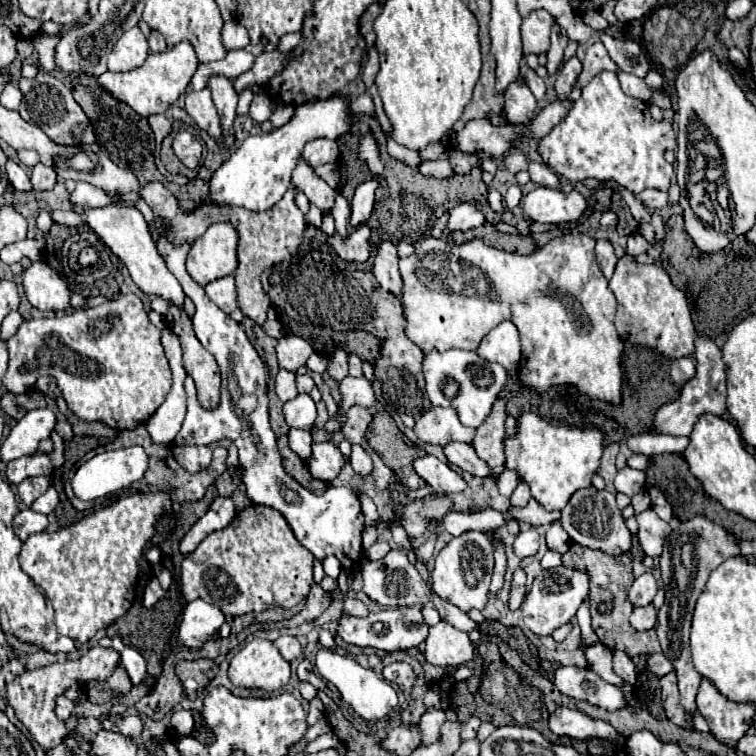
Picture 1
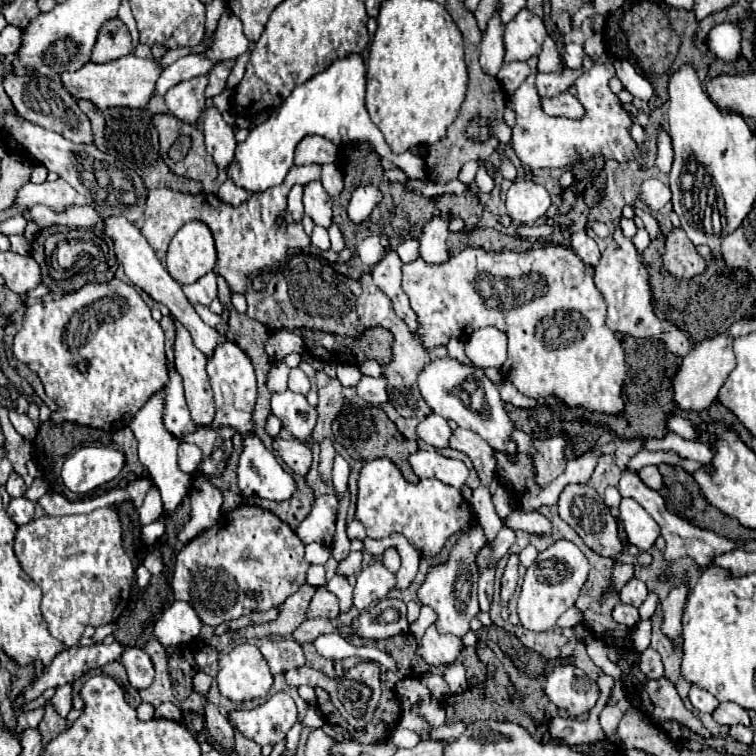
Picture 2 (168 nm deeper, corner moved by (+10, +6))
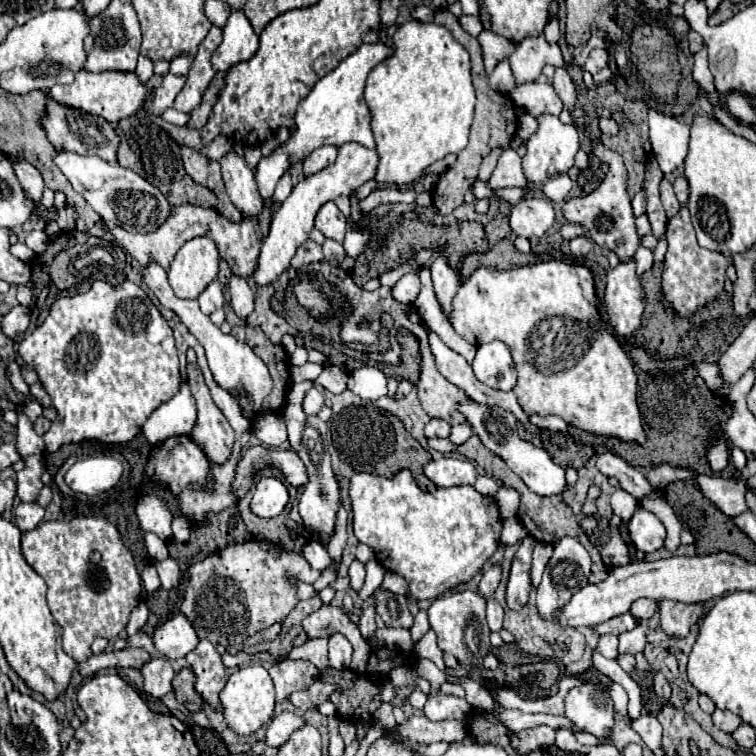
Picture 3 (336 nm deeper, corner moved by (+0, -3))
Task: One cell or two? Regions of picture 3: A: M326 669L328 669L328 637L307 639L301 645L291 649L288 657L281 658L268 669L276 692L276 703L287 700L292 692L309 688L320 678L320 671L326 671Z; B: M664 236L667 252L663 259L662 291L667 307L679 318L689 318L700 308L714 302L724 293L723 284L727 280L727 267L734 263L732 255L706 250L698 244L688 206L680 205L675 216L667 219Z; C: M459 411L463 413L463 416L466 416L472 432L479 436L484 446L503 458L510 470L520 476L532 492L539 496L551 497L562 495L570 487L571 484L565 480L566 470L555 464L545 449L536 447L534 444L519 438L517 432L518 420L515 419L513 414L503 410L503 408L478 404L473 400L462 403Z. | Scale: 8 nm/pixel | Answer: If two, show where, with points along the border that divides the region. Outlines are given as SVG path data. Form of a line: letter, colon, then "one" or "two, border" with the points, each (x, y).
A: two, border (288, 657), (291, 659), (307, 659), (319, 671)
B: one
C: one

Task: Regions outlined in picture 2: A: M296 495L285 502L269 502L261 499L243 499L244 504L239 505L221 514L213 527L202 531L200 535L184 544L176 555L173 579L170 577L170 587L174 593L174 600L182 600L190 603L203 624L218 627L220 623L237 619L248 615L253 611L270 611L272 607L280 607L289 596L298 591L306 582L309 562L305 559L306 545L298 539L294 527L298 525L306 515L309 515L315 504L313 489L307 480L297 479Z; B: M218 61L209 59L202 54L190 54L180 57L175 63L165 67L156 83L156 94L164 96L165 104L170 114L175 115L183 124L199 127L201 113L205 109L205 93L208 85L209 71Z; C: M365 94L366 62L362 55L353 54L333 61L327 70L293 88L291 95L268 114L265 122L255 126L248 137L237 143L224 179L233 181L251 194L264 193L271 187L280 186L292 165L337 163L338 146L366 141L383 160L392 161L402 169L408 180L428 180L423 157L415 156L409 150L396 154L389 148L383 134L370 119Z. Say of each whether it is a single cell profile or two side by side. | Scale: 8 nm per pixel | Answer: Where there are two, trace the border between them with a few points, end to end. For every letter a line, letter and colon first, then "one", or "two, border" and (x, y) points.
A: two, border (244, 503), (263, 506), (293, 527)
B: two, border (207, 76), (199, 75), (182, 80), (175, 84), (164, 96)
C: two, border (337, 146), (320, 134), (307, 134), (295, 146), (293, 151), (294, 163)

